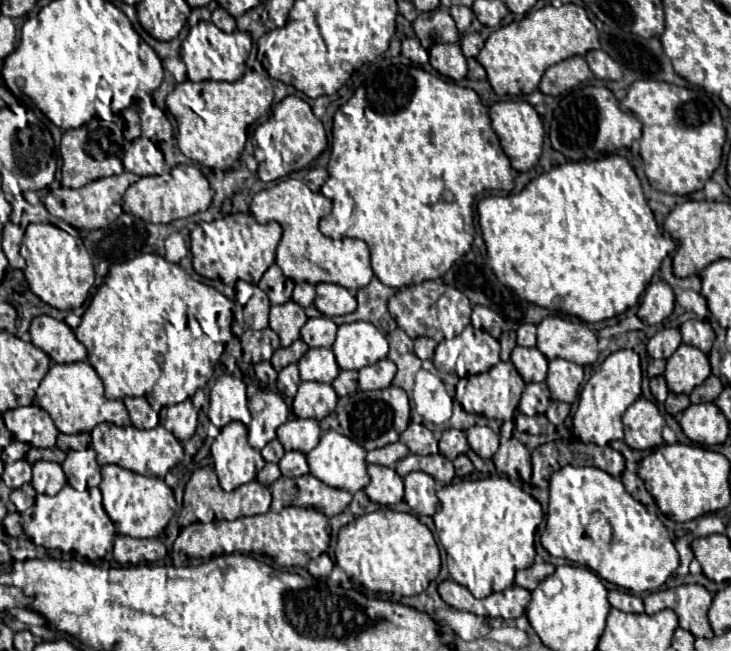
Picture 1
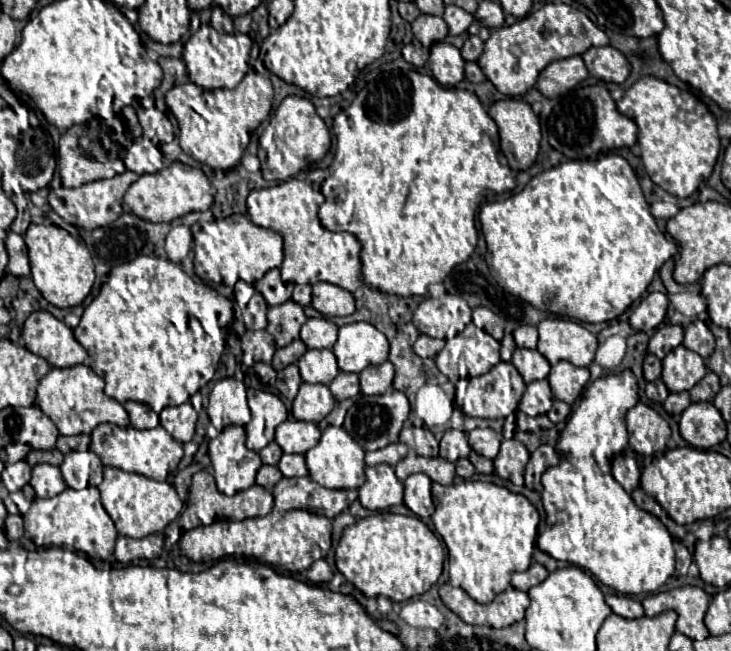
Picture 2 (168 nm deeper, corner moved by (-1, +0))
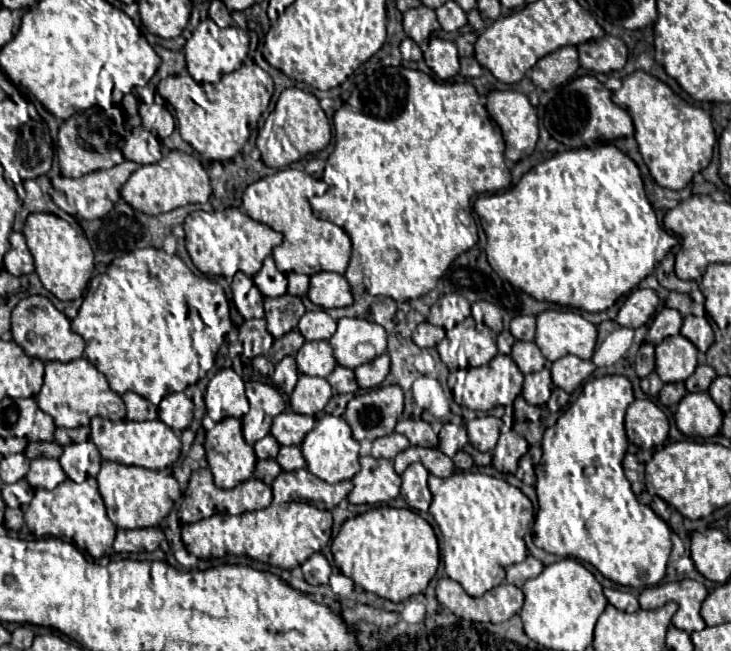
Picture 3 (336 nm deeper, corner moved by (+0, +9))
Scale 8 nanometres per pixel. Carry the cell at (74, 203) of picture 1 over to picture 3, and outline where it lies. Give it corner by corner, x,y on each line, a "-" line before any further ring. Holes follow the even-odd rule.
125,160
123,164
119,166
113,166
111,170
97,170
97,172
91,172
87,176
81,176
81,178
69,178
65,176
57,176
57,178
51,179
51,198
53,202
65,210
67,214
75,216
75,218
83,218
83,220
97,220
97,218
103,218
105,214
111,212
111,208
115,206
115,202
119,200
119,190
121,186
127,182
127,178
137,170
139,166

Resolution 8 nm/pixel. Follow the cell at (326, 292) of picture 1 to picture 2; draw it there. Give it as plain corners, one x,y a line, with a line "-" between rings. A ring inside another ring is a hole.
332,283
312,285
312,307
324,315
350,315
354,313
354,297
346,289

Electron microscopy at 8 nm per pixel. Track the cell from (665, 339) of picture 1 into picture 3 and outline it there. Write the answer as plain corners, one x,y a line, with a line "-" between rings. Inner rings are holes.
663,308
657,312
657,316
653,318
651,326
649,326
649,342
653,346
661,344
667,336
675,336
679,334
683,326
683,316
677,310
671,308

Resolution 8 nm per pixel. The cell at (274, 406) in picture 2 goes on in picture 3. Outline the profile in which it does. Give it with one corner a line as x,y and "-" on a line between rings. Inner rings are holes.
247,382
245,394
251,404
251,410
243,416
243,438
247,444
255,444
269,434
271,422
277,414
285,410
285,402
277,388
263,382

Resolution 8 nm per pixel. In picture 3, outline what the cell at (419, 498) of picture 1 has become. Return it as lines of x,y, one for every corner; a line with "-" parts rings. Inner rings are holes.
411,464
403,474
403,486
401,486
401,496
409,504
411,510
417,512
427,512
431,506
431,492
427,486
427,476
429,472
425,470
423,464

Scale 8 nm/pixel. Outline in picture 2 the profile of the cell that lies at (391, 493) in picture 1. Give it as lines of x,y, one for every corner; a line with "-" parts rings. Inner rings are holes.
390,465
366,467
366,483
358,489
358,501
370,511
388,510
402,503
404,485

